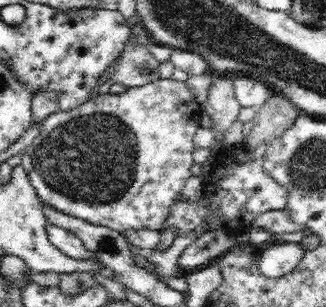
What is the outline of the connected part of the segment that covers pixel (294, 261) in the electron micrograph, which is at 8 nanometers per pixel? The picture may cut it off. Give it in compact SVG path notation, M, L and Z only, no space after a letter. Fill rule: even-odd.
M284 242L262 251L259 270L267 276L282 276L301 263L307 247L301 242Z

